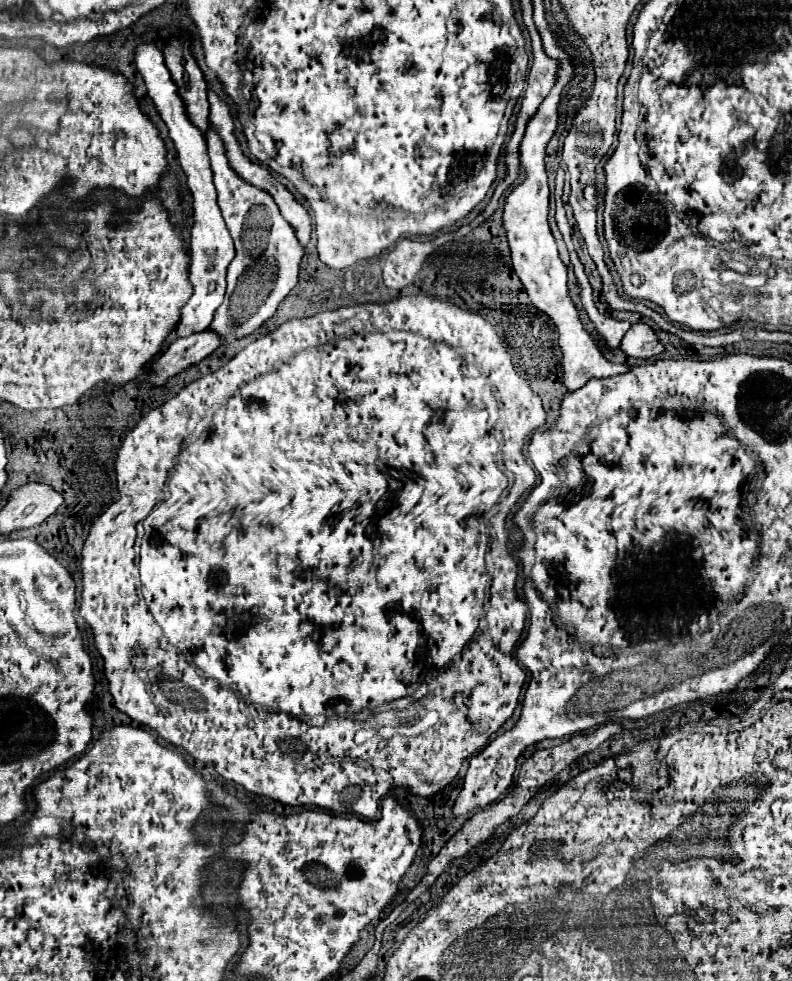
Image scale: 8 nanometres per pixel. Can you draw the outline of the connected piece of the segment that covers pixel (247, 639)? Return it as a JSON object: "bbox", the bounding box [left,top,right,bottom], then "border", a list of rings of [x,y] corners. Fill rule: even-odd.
{"bbox":[80,294,546,820],"border":[[[420,294],[420,296],[400,296],[398,300],[384,302],[384,304],[356,304],[356,306],[344,306],[344,308],[338,308],[338,310],[332,310],[332,312],[320,312],[320,314],[316,314],[316,316],[302,318],[302,320],[290,320],[290,322],[284,322],[280,328],[276,328],[276,330],[270,332],[268,336],[262,336],[262,338],[258,338],[256,342],[252,342],[250,346],[246,346],[244,350],[240,350],[240,352],[238,352],[226,366],[222,366],[220,370],[216,370],[216,372],[212,372],[212,374],[208,374],[208,376],[204,376],[204,378],[200,378],[200,380],[188,384],[180,394],[176,394],[174,398],[170,398],[168,402],[164,402],[164,404],[158,406],[156,410],[148,412],[148,414],[136,424],[136,428],[126,436],[124,444],[122,444],[120,450],[118,450],[118,458],[116,458],[116,476],[118,476],[118,486],[116,486],[116,488],[118,488],[118,492],[120,492],[120,498],[118,498],[114,504],[110,504],[108,510],[106,510],[102,516],[98,516],[98,520],[92,524],[90,534],[88,534],[88,538],[86,538],[86,544],[84,544],[84,550],[82,550],[82,582],[84,582],[84,590],[82,590],[82,602],[80,602],[80,616],[90,624],[92,632],[94,632],[94,644],[96,644],[98,652],[104,656],[106,678],[108,678],[108,682],[110,682],[110,694],[112,694],[112,698],[114,698],[116,708],[122,710],[124,714],[128,714],[134,722],[152,728],[160,738],[168,740],[168,742],[174,744],[176,748],[182,748],[182,750],[188,752],[194,760],[204,762],[204,764],[214,764],[216,772],[218,772],[222,778],[232,780],[232,782],[244,786],[248,792],[264,794],[264,796],[268,796],[268,798],[274,798],[274,800],[278,800],[278,802],[282,802],[282,804],[290,804],[290,806],[316,804],[316,806],[322,806],[322,808],[326,808],[326,810],[336,812],[336,814],[360,814],[360,816],[372,820],[372,818],[376,816],[376,812],[378,812],[378,804],[380,804],[380,800],[382,800],[384,796],[388,796],[394,788],[410,788],[412,794],[418,794],[418,796],[432,796],[434,792],[438,792],[438,790],[442,790],[444,786],[448,786],[448,784],[458,776],[458,770],[460,770],[462,762],[464,762],[466,758],[474,756],[480,748],[484,748],[484,746],[488,744],[490,736],[492,736],[492,734],[494,734],[494,732],[496,732],[496,730],[498,730],[498,728],[500,728],[500,726],[514,714],[514,710],[516,710],[516,706],[518,706],[518,696],[520,696],[522,684],[524,684],[524,680],[526,680],[526,672],[520,668],[515,656],[512,656],[512,654],[514,654],[514,648],[516,648],[516,644],[518,644],[518,638],[520,638],[520,634],[522,634],[522,630],[524,630],[528,609],[526,604],[524,604],[522,600],[518,600],[518,596],[516,596],[516,588],[514,588],[514,584],[516,584],[516,578],[518,578],[518,563],[516,560],[514,561],[514,556],[510,549],[508,549],[508,552],[510,552],[512,558],[508,558],[508,560],[512,560],[512,562],[494,562],[494,566],[500,568],[500,574],[490,574],[490,576],[492,576],[492,586],[490,586],[490,602],[488,602],[488,612],[486,612],[486,622],[488,622],[488,626],[486,626],[486,630],[482,630],[474,640],[470,640],[470,638],[472,638],[472,634],[476,632],[480,618],[484,616],[484,606],[482,606],[482,602],[484,602],[484,590],[486,590],[486,586],[490,584],[490,576],[486,574],[486,564],[484,564],[484,554],[486,554],[486,548],[488,548],[486,522],[489,519],[496,520],[496,544],[506,544],[506,538],[508,538],[508,534],[506,534],[506,530],[504,530],[506,516],[510,514],[510,508],[518,502],[518,498],[522,496],[522,492],[528,490],[528,488],[534,484],[534,480],[536,480],[534,470],[530,468],[530,464],[528,464],[528,462],[524,460],[524,456],[522,456],[522,446],[524,446],[526,438],[530,438],[530,434],[532,434],[534,430],[538,430],[544,422],[546,422],[546,412],[544,412],[544,408],[542,408],[540,398],[530,390],[528,382],[516,374],[516,370],[514,370],[514,366],[512,366],[512,358],[510,358],[510,354],[506,352],[506,348],[504,348],[502,340],[498,338],[496,330],[492,328],[492,324],[486,322],[486,320],[484,320],[482,316],[478,316],[478,314],[472,314],[472,312],[468,312],[468,310],[458,308],[458,306],[452,304],[452,302],[444,302],[444,300],[430,298],[430,296],[422,296],[422,294]],[[498,462],[504,462],[504,466],[508,468],[508,472],[512,472],[512,478],[508,478],[508,476],[498,468]],[[149,488],[158,488],[158,490],[152,492],[152,494],[148,494]],[[140,520],[144,520],[144,530],[146,530],[146,532],[144,532],[142,548],[140,548],[139,568],[139,550],[134,549],[134,546],[137,539],[136,524],[138,524]],[[456,652],[462,652],[462,654],[460,654],[458,662],[452,662],[452,664],[446,668],[444,678],[442,678],[444,688],[438,688],[434,694],[428,694],[428,698],[426,698],[428,702],[442,702],[442,704],[440,704],[440,710],[438,710],[438,712],[440,712],[440,720],[438,720],[438,724],[432,726],[432,728],[428,728],[424,734],[420,734],[420,764],[418,764],[418,768],[416,768],[416,762],[414,762],[414,764],[412,764],[412,762],[402,764],[402,770],[400,770],[400,766],[396,766],[396,764],[394,764],[394,766],[392,766],[392,764],[386,766],[386,764],[384,764],[386,760],[382,758],[384,754],[378,754],[378,758],[376,758],[376,738],[372,738],[372,740],[368,740],[368,742],[364,742],[364,744],[356,744],[356,742],[354,742],[354,734],[361,729],[363,724],[348,716],[339,716],[348,714],[348,712],[358,712],[358,710],[364,710],[364,708],[368,708],[368,710],[376,710],[376,708],[378,708],[382,702],[386,702],[386,700],[394,700],[394,698],[412,694],[422,682],[426,682],[428,678],[434,676],[434,670],[446,666],[446,664],[456,656]],[[240,692],[244,692],[244,696],[248,696],[248,700],[252,700],[256,706],[254,706],[252,702],[240,698]],[[318,714],[332,717],[329,717],[328,720],[324,722],[324,726],[312,726],[312,724],[300,720],[300,718],[306,718],[306,720],[308,720],[308,718],[314,718],[314,716],[318,716]]]}

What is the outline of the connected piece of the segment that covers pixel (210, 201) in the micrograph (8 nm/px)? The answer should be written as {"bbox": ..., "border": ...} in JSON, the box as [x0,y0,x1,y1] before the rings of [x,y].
{"bbox":[136,44,234,336],"border":[[[138,44],[136,46],[136,68],[144,78],[144,84],[148,88],[148,96],[156,104],[156,110],[160,112],[162,120],[168,126],[168,134],[176,144],[180,166],[188,176],[188,188],[194,198],[194,226],[192,226],[192,242],[190,242],[190,282],[194,286],[194,296],[190,302],[182,308],[182,318],[178,322],[178,336],[188,336],[194,332],[202,332],[210,326],[212,316],[216,308],[222,304],[226,294],[226,268],[232,262],[234,256],[234,244],[232,236],[224,224],[224,218],[220,216],[220,208],[216,204],[216,188],[212,182],[212,168],[208,160],[208,146],[204,134],[188,120],[188,112],[184,108],[184,102],[180,100],[176,82],[172,80],[162,52],[154,44]]]}

